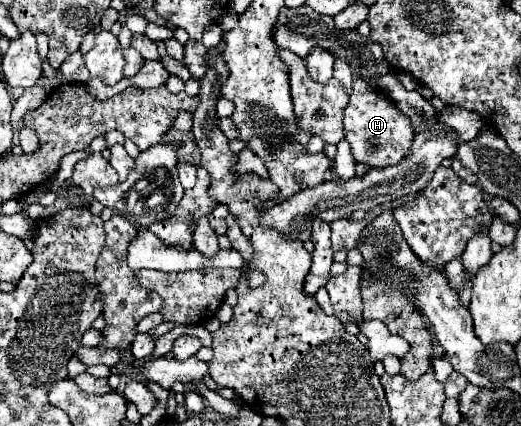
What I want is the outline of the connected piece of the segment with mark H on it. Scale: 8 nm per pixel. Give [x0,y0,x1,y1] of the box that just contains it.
[345,78,415,168]

